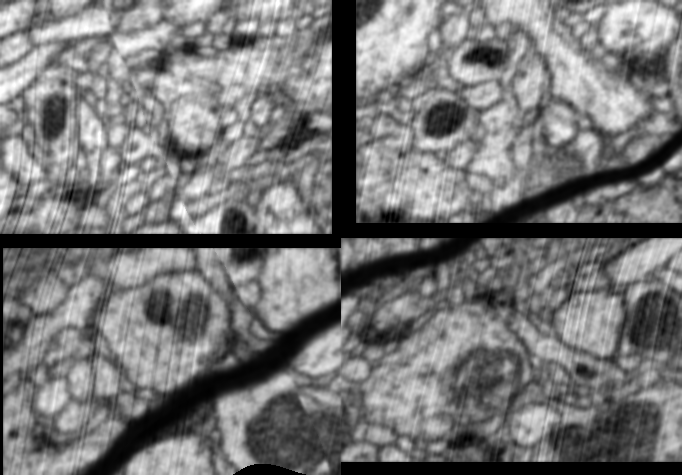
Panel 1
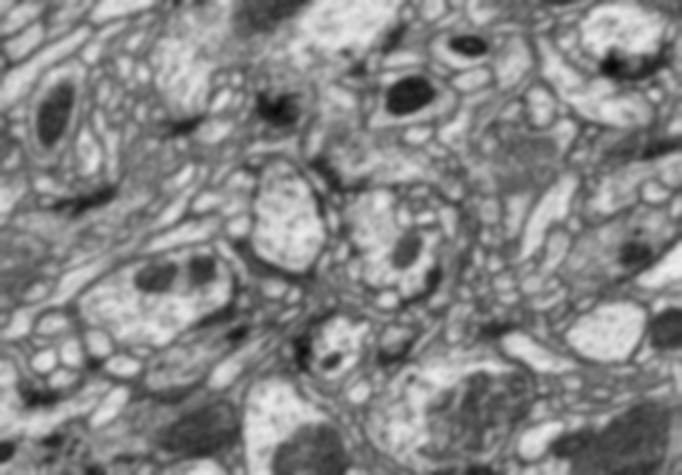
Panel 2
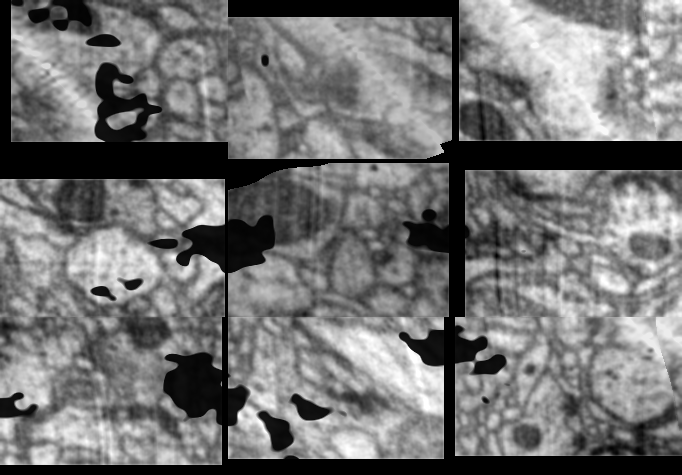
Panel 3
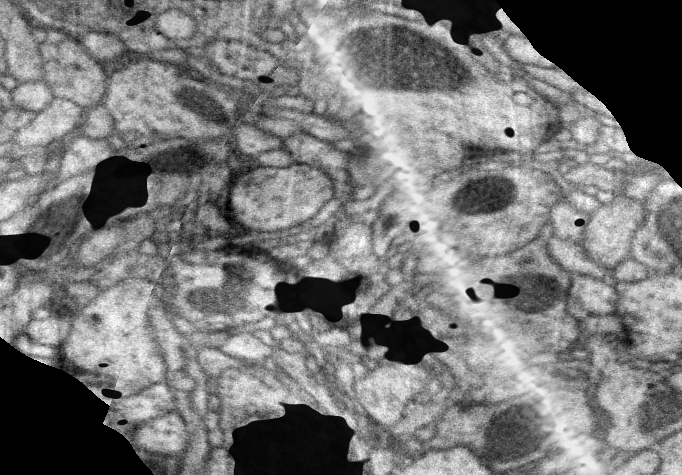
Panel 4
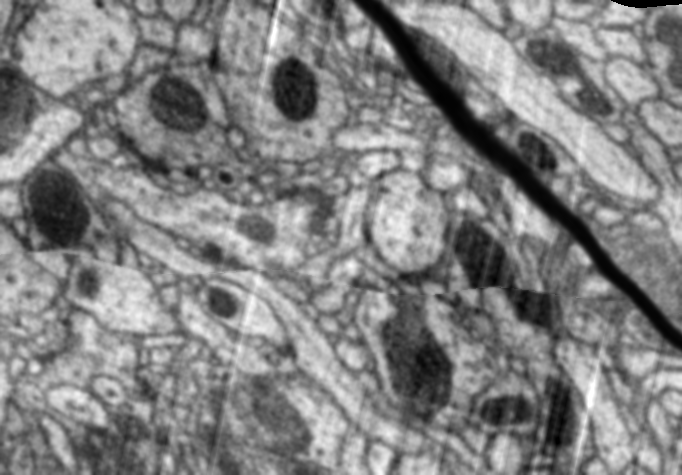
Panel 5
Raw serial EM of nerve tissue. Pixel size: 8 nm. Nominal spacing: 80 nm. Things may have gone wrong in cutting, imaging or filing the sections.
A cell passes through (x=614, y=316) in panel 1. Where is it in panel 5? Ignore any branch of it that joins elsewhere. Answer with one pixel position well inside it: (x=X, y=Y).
(x=105, y=282)

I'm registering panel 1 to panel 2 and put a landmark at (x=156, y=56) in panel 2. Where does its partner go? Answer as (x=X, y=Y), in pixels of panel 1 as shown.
(x=166, y=95)

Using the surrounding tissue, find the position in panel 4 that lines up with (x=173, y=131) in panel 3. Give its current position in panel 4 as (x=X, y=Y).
(x=47, y=156)

